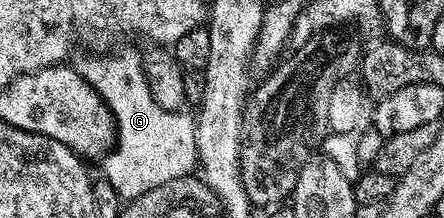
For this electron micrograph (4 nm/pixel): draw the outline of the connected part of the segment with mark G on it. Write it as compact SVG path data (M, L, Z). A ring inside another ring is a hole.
M123 50L120 54L103 54L100 58L83 58L77 62L77 69L82 78L101 96L101 100L111 110L115 118L115 144L113 149L101 159L103 174L107 182L123 197L130 200L149 192L167 180L192 173L197 166L195 152L196 119L179 110L166 110L157 104L153 92L149 88L145 62L131 50Z

